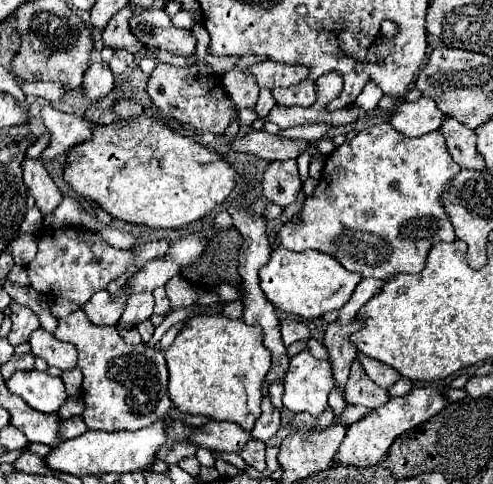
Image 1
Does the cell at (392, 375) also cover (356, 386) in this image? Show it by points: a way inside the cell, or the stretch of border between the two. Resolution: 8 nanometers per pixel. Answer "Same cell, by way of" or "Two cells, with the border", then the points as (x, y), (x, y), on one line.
Two cells, with the border (356, 359), (364, 368), (365, 373), (380, 388), (388, 391)

